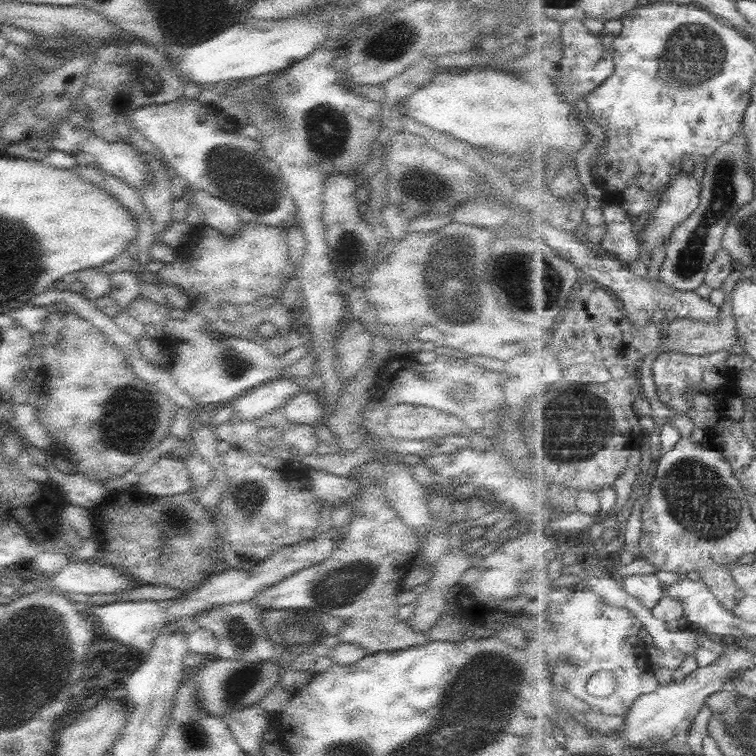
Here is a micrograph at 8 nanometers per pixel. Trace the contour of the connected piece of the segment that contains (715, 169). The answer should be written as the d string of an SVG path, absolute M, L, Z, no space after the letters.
M741 127L739 134L714 152L706 162L702 180L700 205L673 232L665 247L665 261L659 271L659 280L675 290L691 292L704 284L707 267L721 250L725 227L735 212L750 203L755 196L755 178L749 166L750 150Z

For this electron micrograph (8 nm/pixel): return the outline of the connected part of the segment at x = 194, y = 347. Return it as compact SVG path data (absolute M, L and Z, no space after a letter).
M134 298L126 306L125 311L143 325L158 324L165 338L175 340L175 344L179 342L177 354L168 366L171 378L201 410L212 410L224 403L233 402L254 387L275 380L283 368L305 356L312 346L312 342L307 341L285 351L281 356L271 356L263 344L215 332L200 312L185 311L185 319L167 320L166 306L153 304L141 298Z

